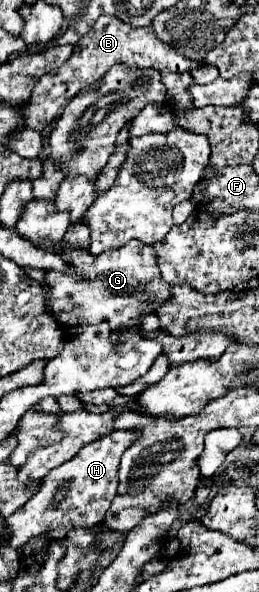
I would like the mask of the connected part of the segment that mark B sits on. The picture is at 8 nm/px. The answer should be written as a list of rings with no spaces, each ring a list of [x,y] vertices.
[[[101,16],[95,26],[79,40],[79,44],[75,44],[71,58],[55,72],[47,72],[39,84],[35,86],[35,92],[31,94],[31,102],[25,104],[25,126],[33,128],[33,130],[43,130],[43,126],[47,126],[49,122],[53,122],[59,112],[61,106],[73,98],[75,94],[79,94],[85,86],[97,84],[101,82],[103,74],[115,66],[115,64],[125,64],[125,66],[133,66],[133,68],[153,68],[157,72],[169,70],[169,72],[191,72],[195,70],[201,62],[183,58],[181,54],[177,54],[175,50],[171,50],[169,46],[165,46],[165,42],[161,42],[151,26],[147,28],[133,28],[127,26],[125,22],[121,22],[115,16]]]

